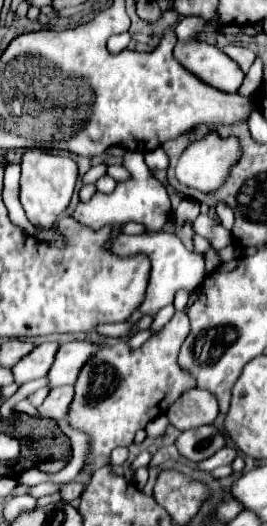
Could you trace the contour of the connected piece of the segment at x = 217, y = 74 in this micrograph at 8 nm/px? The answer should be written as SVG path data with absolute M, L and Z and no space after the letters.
M202 41L176 45L178 63L206 85L214 85L222 93L236 93L244 81L244 73L226 53Z

